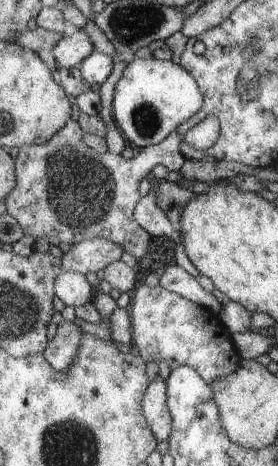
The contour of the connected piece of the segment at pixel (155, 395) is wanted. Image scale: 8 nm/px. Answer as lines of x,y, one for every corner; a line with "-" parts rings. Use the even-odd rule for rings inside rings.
158,375
152,380
151,387
143,398
143,410
150,424
150,430
159,438
160,443
168,440
172,427
172,418
166,400
167,387
165,381

